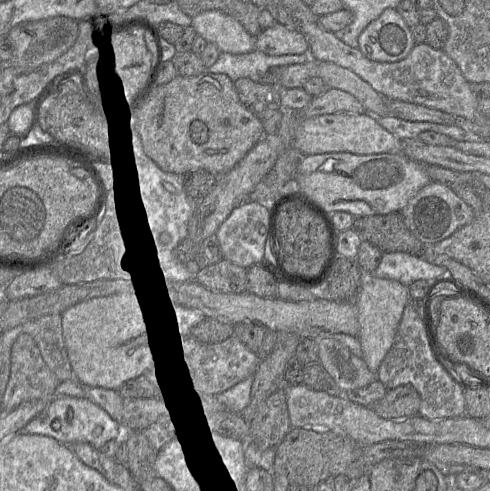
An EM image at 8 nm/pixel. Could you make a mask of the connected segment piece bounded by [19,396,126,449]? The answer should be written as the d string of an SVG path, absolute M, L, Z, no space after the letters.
M59 396L54 397L46 410L30 420L19 432L53 437L66 445L88 443L100 449L110 439L121 437L125 430L121 422L90 399Z

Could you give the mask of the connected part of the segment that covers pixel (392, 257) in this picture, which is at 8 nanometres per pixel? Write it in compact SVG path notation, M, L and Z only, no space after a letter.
M383 252L373 274L378 278L396 280L409 286L417 280L438 280L452 277L447 269L427 261L424 257L404 252Z

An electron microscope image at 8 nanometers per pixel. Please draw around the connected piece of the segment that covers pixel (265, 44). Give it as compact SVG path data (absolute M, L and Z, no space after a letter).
M275 23L255 37L255 50L272 56L308 54L309 42L301 31Z

